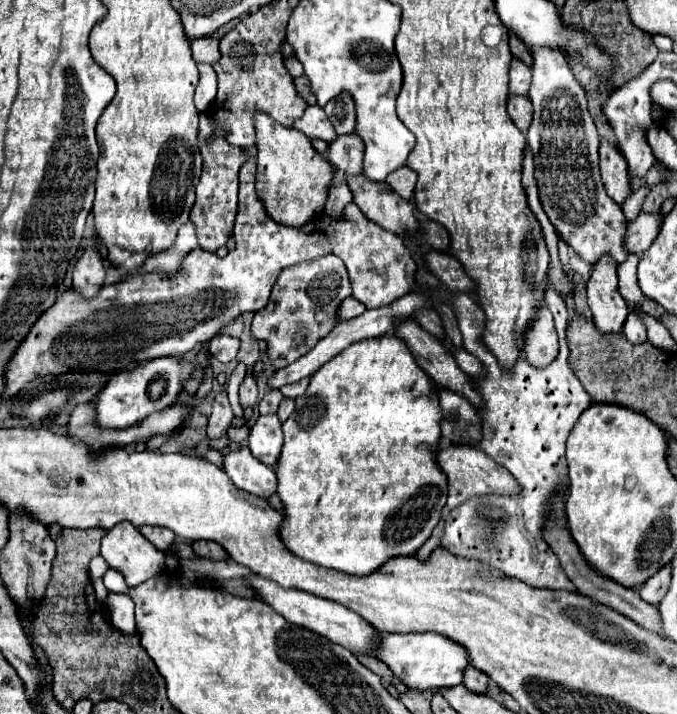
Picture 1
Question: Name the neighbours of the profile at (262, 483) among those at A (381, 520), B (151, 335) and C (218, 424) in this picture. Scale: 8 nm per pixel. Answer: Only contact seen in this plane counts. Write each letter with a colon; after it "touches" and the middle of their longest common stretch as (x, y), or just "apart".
A: touches (276, 480)
B: apart
C: apart

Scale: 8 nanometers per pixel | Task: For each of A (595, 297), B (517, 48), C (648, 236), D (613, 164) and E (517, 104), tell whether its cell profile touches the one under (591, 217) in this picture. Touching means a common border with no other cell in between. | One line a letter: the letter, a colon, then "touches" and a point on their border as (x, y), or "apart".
A: touches (609, 255)
B: touches (530, 54)
C: touches (623, 239)
D: touches (601, 178)
E: touches (532, 113)

